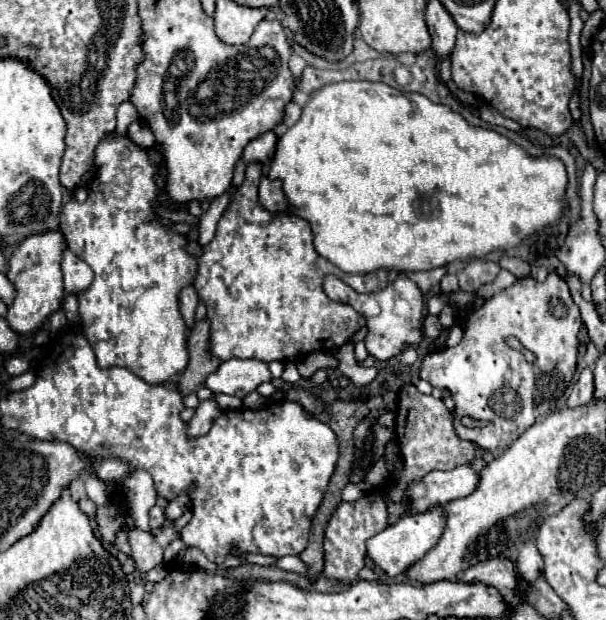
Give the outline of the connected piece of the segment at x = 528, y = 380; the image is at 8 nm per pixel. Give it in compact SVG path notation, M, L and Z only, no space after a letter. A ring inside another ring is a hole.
M550 272L544 282L534 280L532 276L526 276L522 280L516 280L516 284L490 300L486 300L482 306L474 308L466 318L464 336L458 346L444 348L436 354L428 354L422 362L420 376L422 380L430 382L436 388L448 388L450 396L456 404L456 418L454 418L454 430L462 440L470 440L478 444L484 450L498 450L500 446L508 446L514 442L524 430L528 430L538 418L552 412L556 406L556 400L564 394L566 386L572 382L572 376L576 372L576 358L578 358L578 330L582 326L580 310L576 302L570 296L570 290L556 272ZM552 300L560 300L568 314L564 318L556 318L552 314ZM508 338L518 338L520 344L530 350L536 360L528 362L524 360L524 354L508 346ZM470 416L474 420L486 422L482 428L464 428L460 418Z

